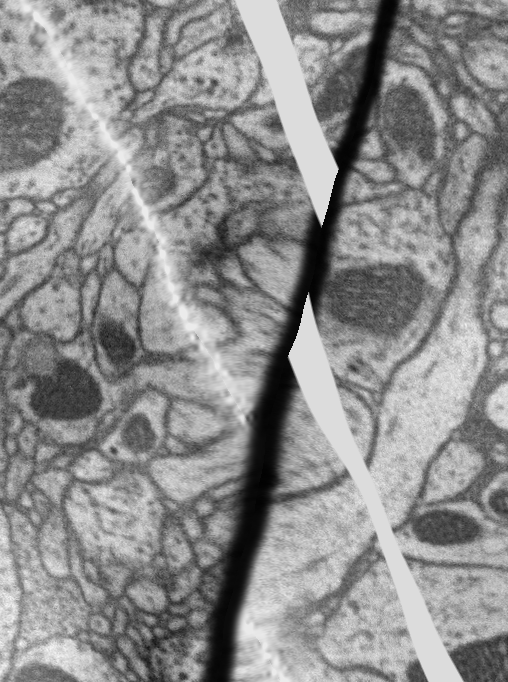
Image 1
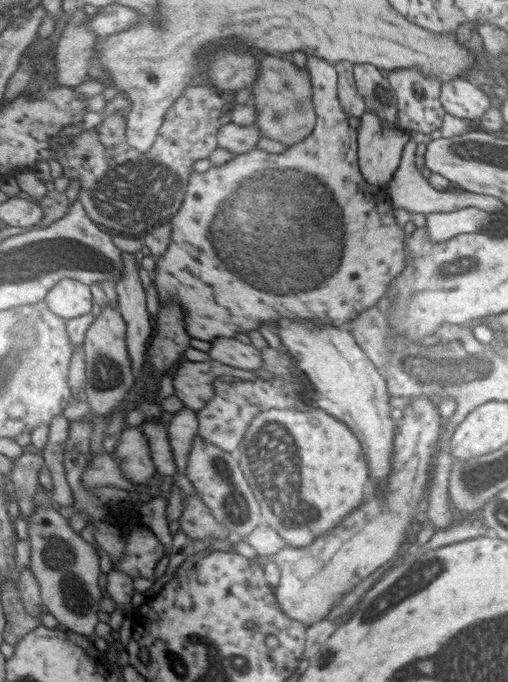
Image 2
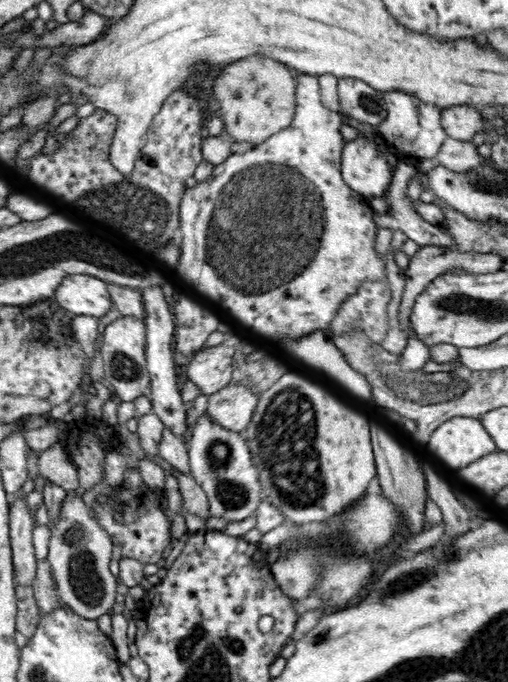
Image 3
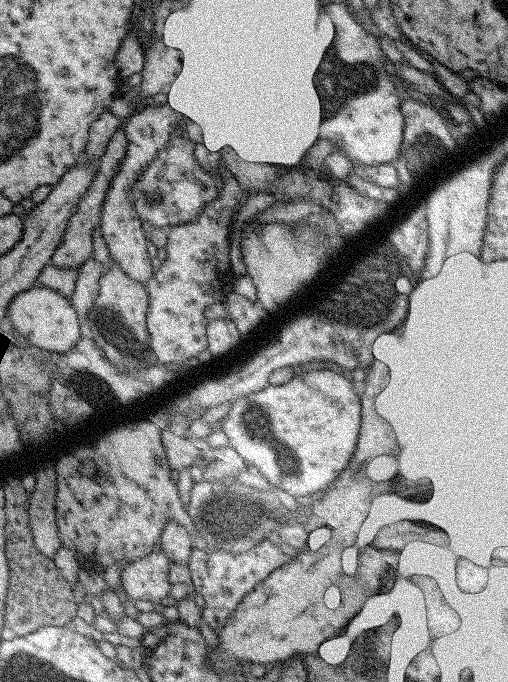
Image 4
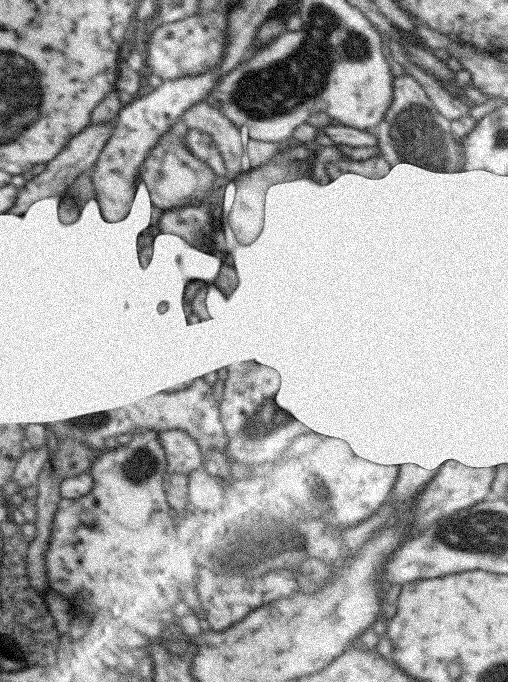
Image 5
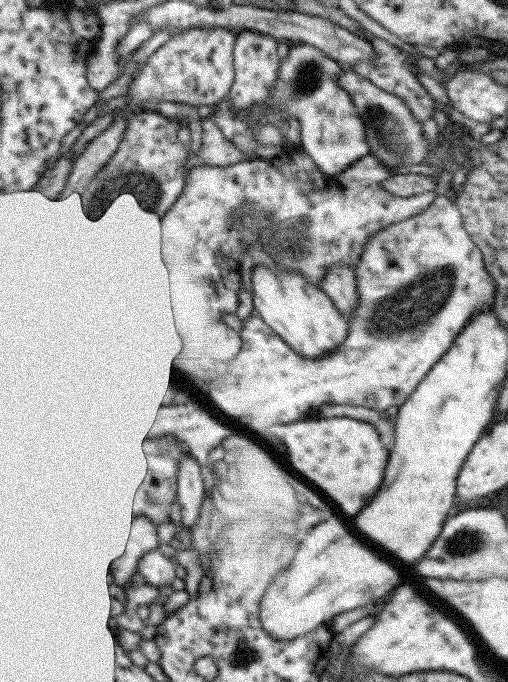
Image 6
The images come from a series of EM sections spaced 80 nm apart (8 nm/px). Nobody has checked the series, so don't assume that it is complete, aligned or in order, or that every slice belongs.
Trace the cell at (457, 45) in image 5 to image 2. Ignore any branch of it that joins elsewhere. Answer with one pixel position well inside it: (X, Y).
(462, 100)

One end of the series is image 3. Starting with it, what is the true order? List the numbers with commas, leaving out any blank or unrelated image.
3, 2, 6, 1, 4, 5

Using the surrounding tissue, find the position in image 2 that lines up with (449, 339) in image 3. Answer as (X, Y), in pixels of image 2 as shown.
(472, 307)

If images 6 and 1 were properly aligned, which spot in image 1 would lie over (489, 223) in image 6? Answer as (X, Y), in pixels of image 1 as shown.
(467, 221)

